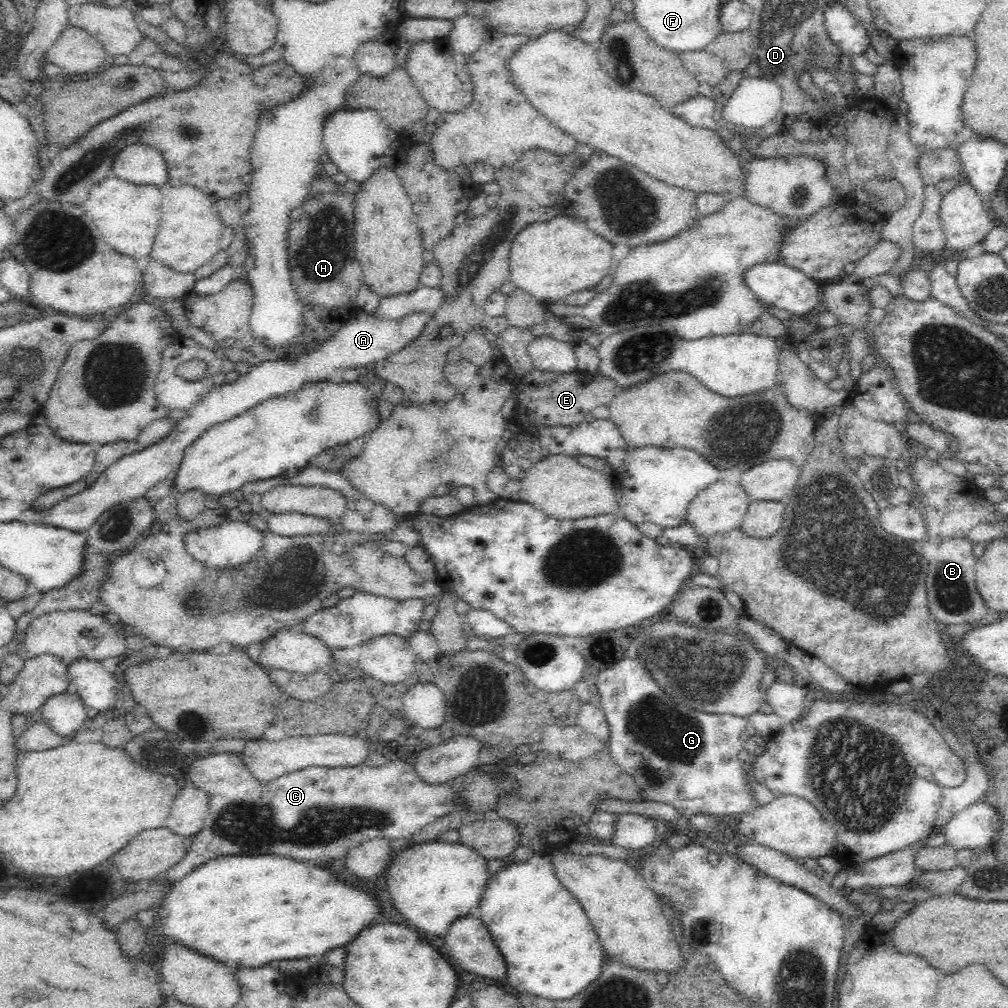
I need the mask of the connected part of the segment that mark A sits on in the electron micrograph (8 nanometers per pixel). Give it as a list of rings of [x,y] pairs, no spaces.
[[[359,310],[355,311],[352,315],[346,316],[345,323],[326,342],[323,342],[313,351],[304,353],[296,359],[282,358],[278,360],[266,360],[260,364],[252,365],[251,370],[247,374],[244,374],[244,376],[240,376],[236,382],[215,386],[200,398],[198,402],[192,404],[186,411],[185,416],[180,418],[178,422],[175,422],[174,426],[168,430],[168,434],[160,442],[156,441],[142,450],[120,457],[116,462],[113,462],[108,468],[102,471],[96,482],[87,486],[82,492],[61,500],[57,505],[49,508],[48,512],[38,514],[38,520],[42,520],[44,524],[49,524],[50,526],[74,532],[86,532],[89,526],[96,523],[98,518],[101,518],[102,514],[106,513],[106,510],[119,505],[121,502],[144,497],[144,494],[151,488],[154,488],[161,480],[174,473],[181,462],[181,458],[184,456],[185,450],[209,428],[233,419],[241,415],[244,411],[258,406],[265,400],[299,391],[306,384],[330,382],[338,378],[343,370],[360,371],[362,368],[370,369],[377,362],[384,361],[391,354],[402,350],[410,340],[414,340],[424,330],[424,326],[426,326],[428,320],[430,320],[430,315],[428,314],[412,314],[408,315],[403,321],[396,323],[396,321],[388,319],[378,319],[378,317],[374,317],[371,313],[364,313]]]

